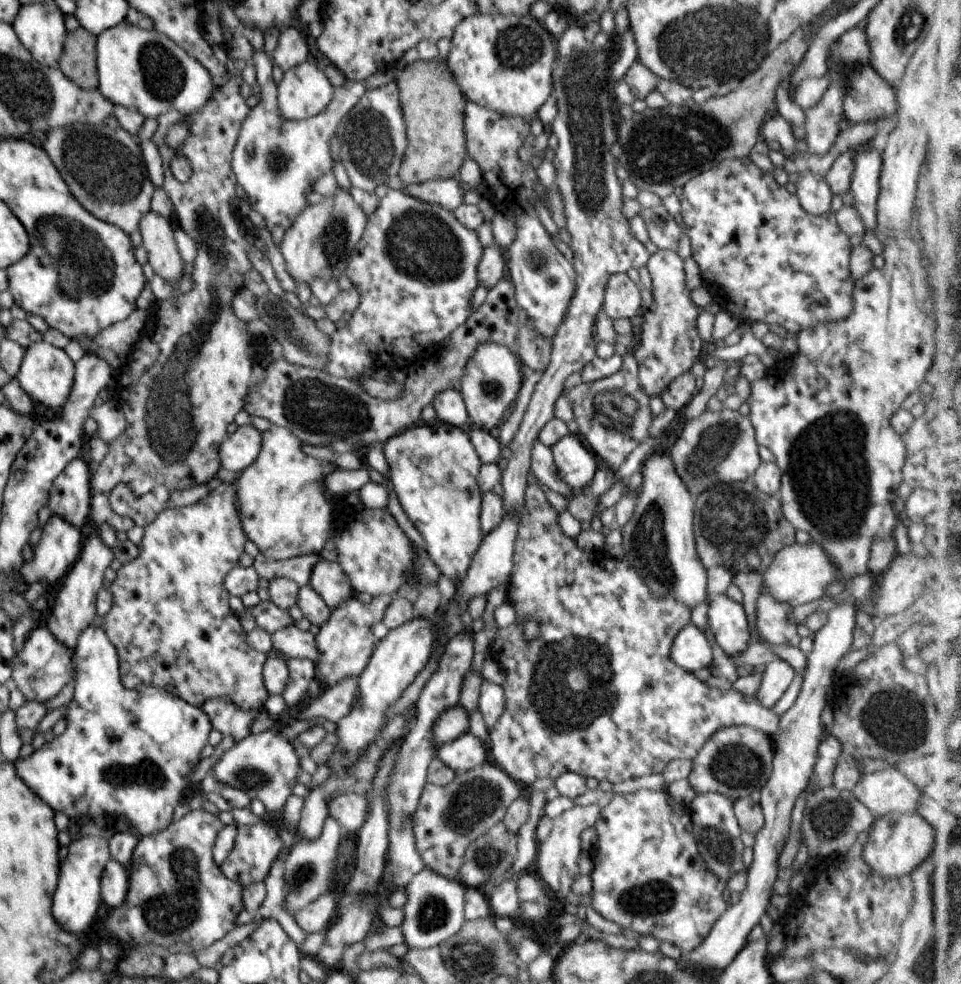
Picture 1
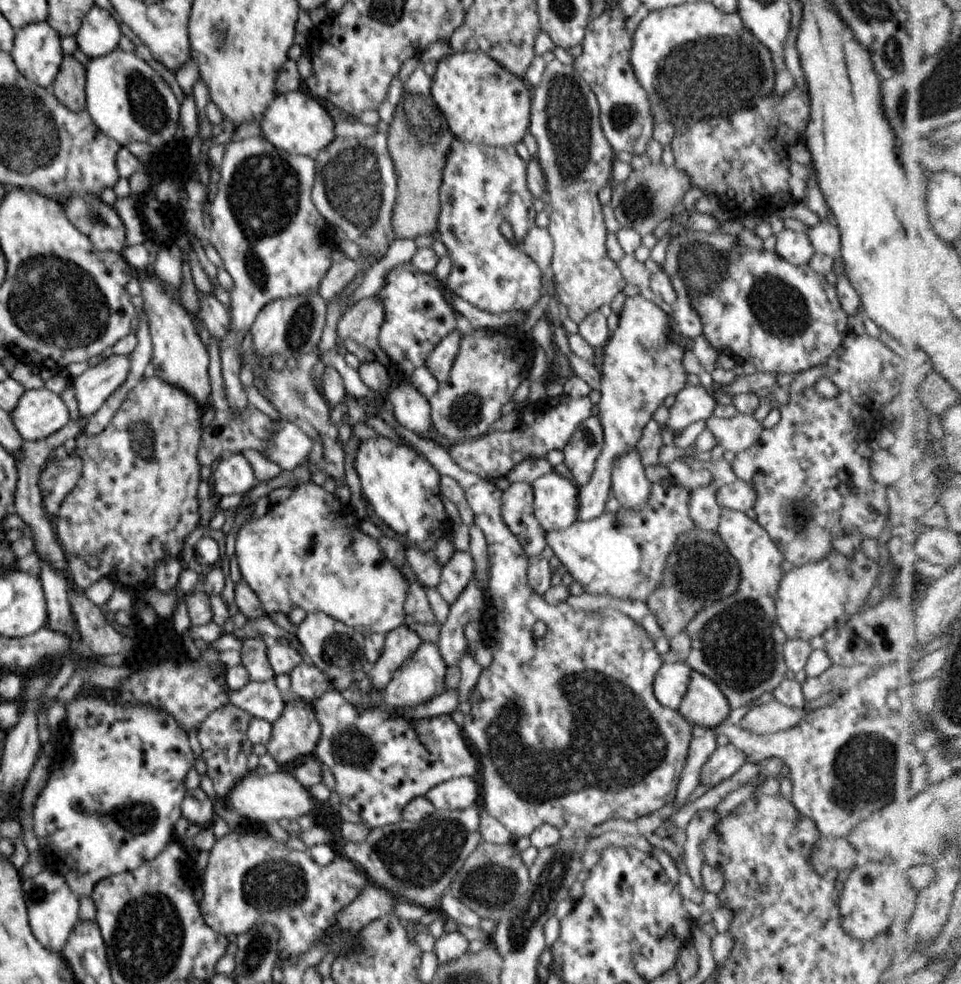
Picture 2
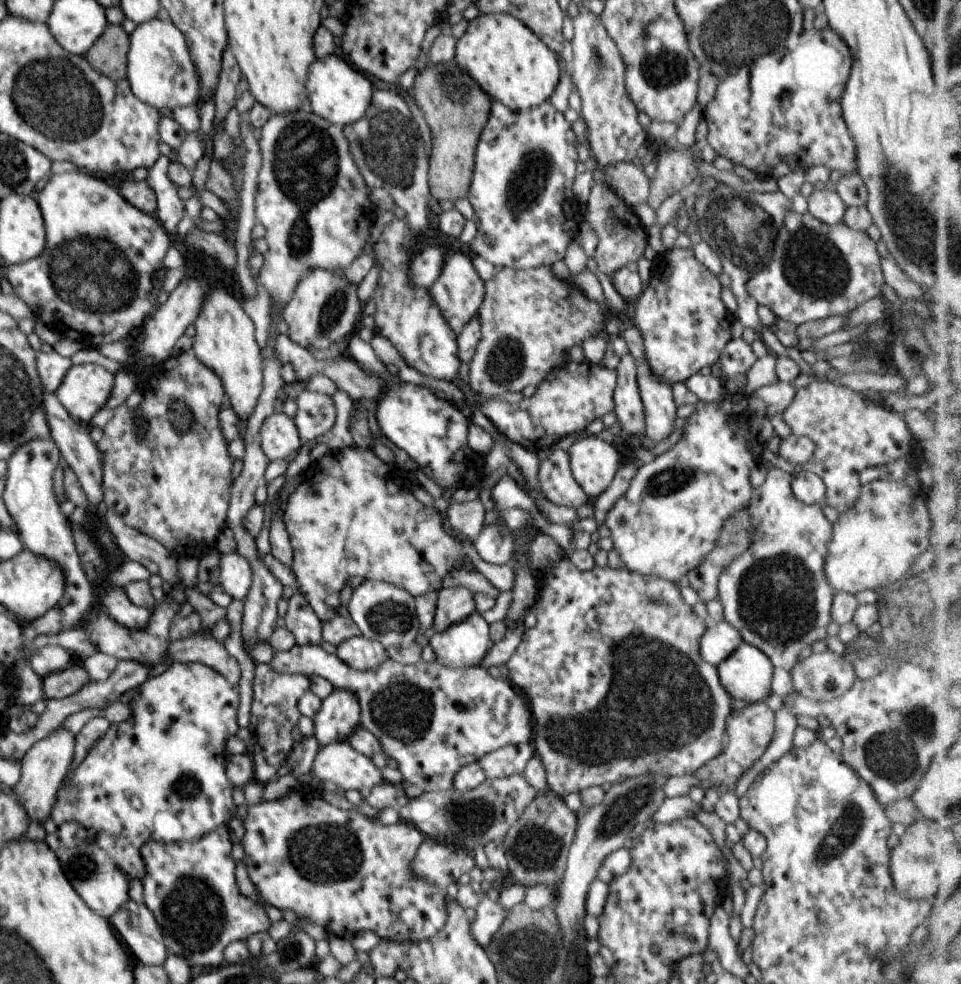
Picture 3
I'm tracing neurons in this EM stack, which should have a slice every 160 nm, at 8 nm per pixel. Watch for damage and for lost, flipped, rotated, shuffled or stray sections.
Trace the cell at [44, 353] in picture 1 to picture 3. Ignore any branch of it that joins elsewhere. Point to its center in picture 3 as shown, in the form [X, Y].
[86, 391]

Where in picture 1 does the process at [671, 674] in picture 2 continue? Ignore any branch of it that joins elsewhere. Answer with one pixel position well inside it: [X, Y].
[691, 649]

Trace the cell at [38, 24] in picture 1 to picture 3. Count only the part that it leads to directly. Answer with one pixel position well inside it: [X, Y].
[77, 21]

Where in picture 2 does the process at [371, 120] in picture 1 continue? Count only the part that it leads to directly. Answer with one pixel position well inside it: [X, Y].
[356, 188]

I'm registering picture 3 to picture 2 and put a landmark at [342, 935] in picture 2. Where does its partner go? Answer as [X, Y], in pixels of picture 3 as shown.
[384, 899]

